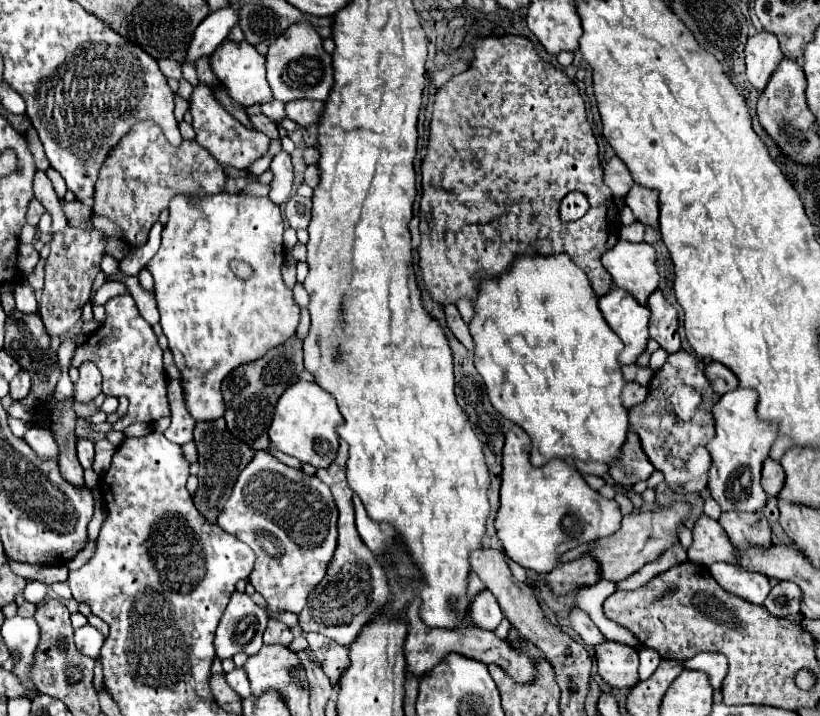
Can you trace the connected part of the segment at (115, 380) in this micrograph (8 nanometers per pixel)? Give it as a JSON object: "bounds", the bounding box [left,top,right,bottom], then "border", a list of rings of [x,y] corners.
{"bounds":[72,294,170,429],"border":[[[129,294],[112,298],[106,305],[106,321],[90,335],[90,341],[76,349],[72,365],[80,367],[82,361],[94,361],[100,369],[104,383],[102,393],[114,397],[128,397],[128,413],[114,429],[126,429],[130,423],[150,423],[158,421],[164,415],[170,415],[168,397],[166,397],[166,375],[162,367],[162,349],[156,343],[156,335],[152,327],[140,317],[136,303]]]}

